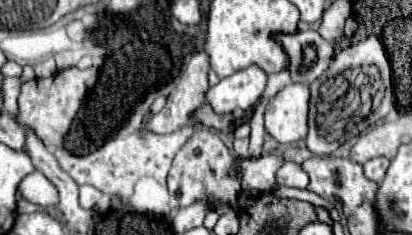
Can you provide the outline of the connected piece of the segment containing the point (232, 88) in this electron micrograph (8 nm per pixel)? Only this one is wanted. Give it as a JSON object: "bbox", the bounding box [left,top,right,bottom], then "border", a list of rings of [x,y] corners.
{"bbox":[206,66,266,114],"border":[[[248,66],[228,78],[222,78],[206,94],[208,104],[218,114],[230,114],[236,110],[252,108],[266,88],[266,72],[258,66]]]}

